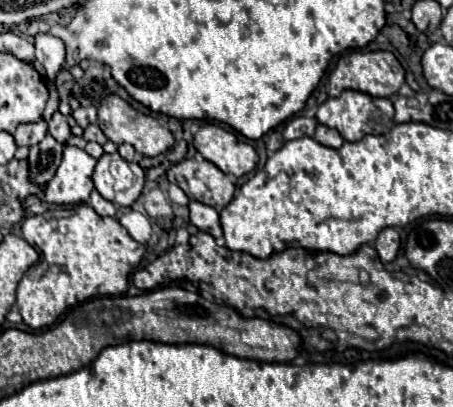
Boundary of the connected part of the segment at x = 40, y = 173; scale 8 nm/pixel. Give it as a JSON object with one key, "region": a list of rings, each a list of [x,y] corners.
{"region":[[[45,135],[37,145],[29,147],[29,173],[35,183],[47,183],[61,163],[63,145],[51,135]]]}

